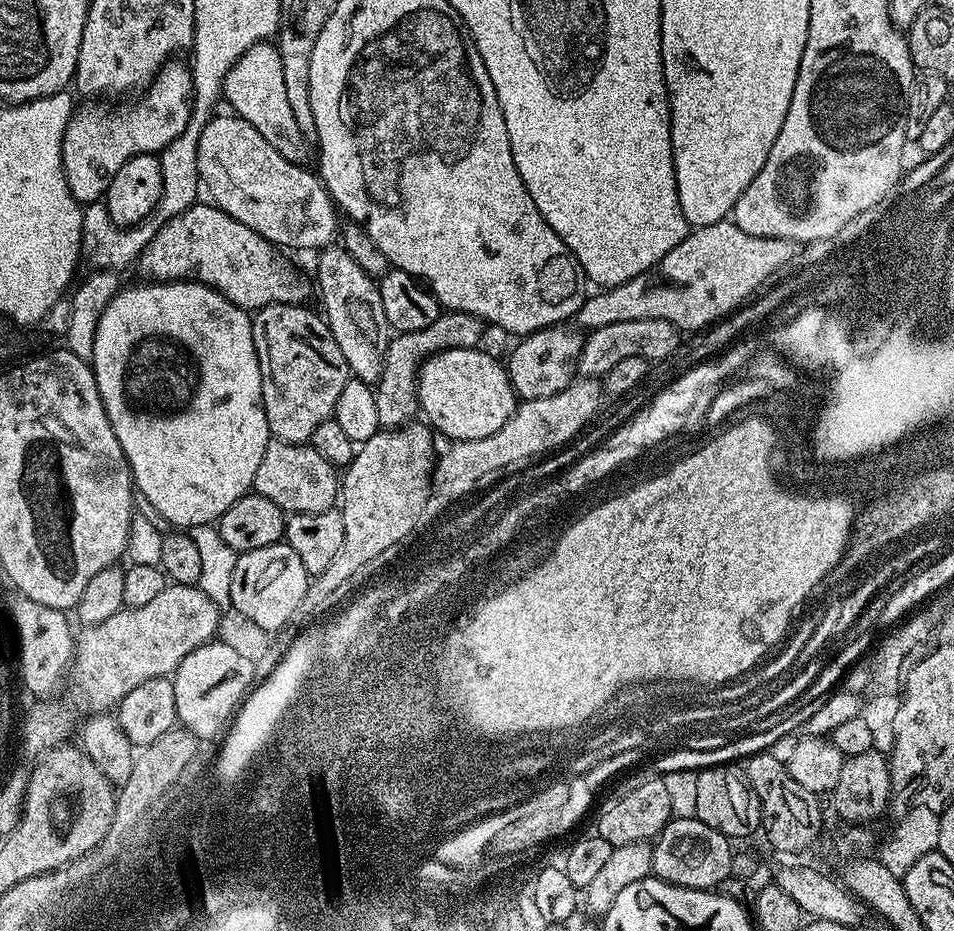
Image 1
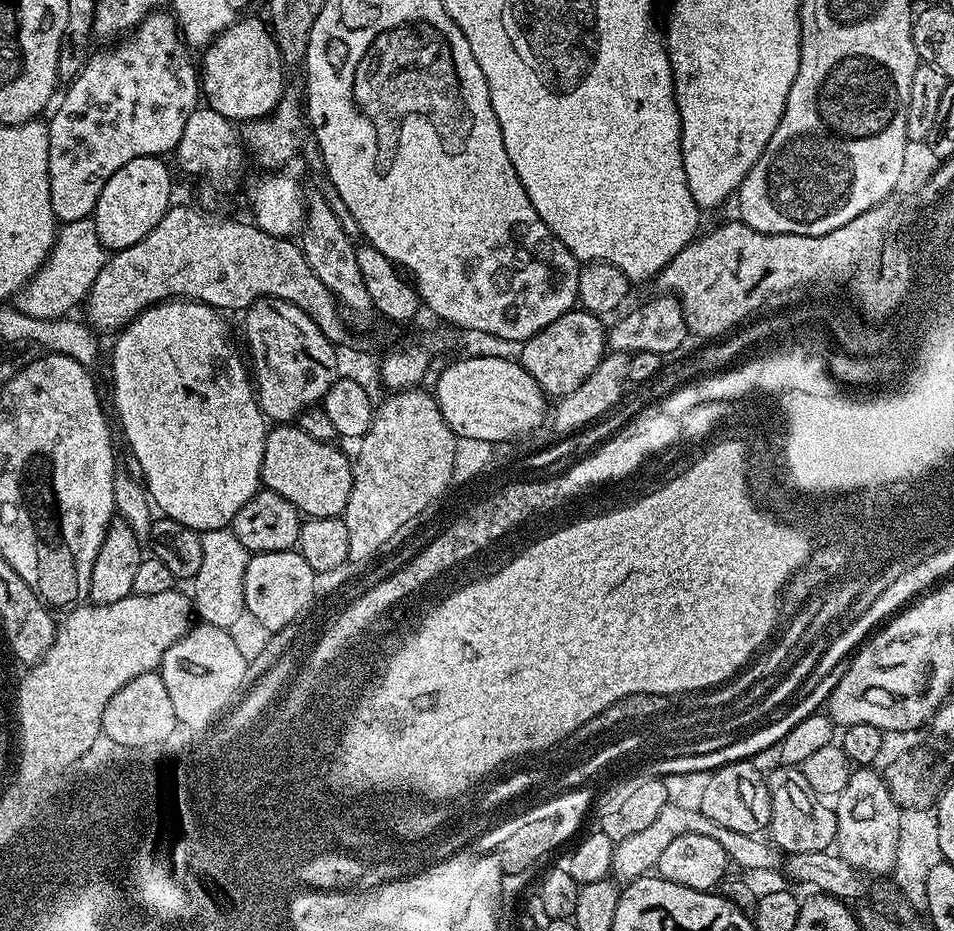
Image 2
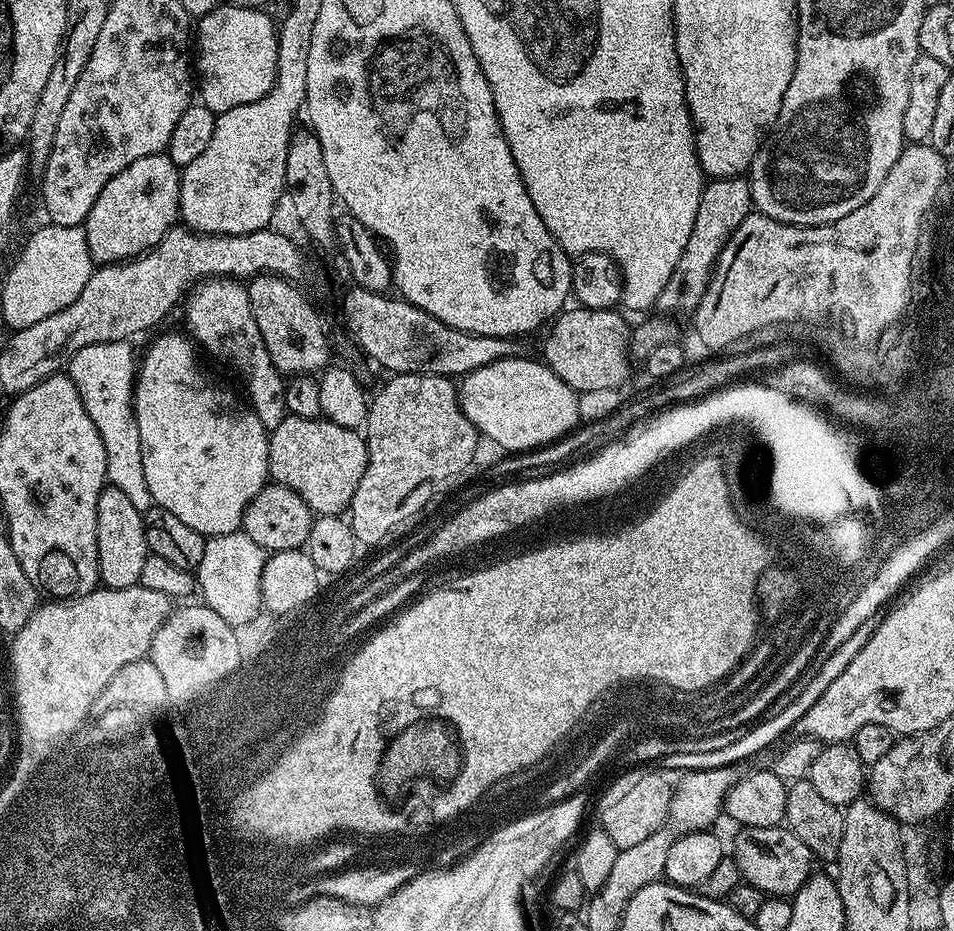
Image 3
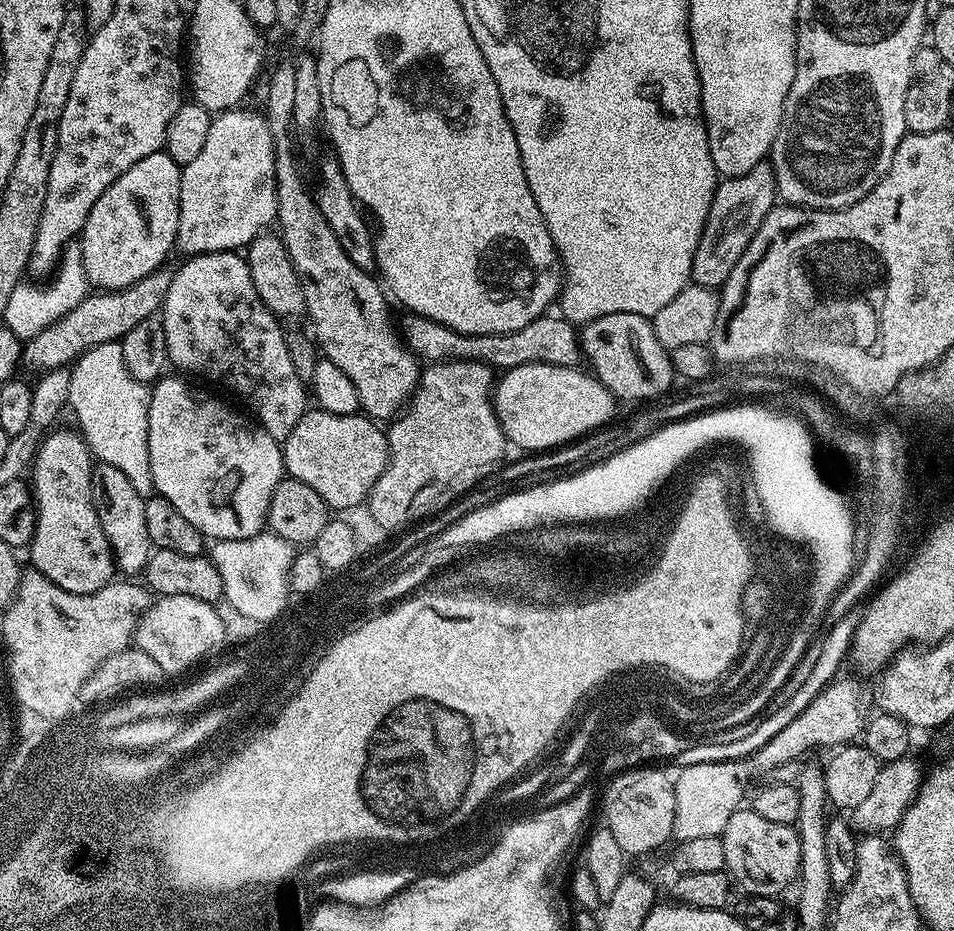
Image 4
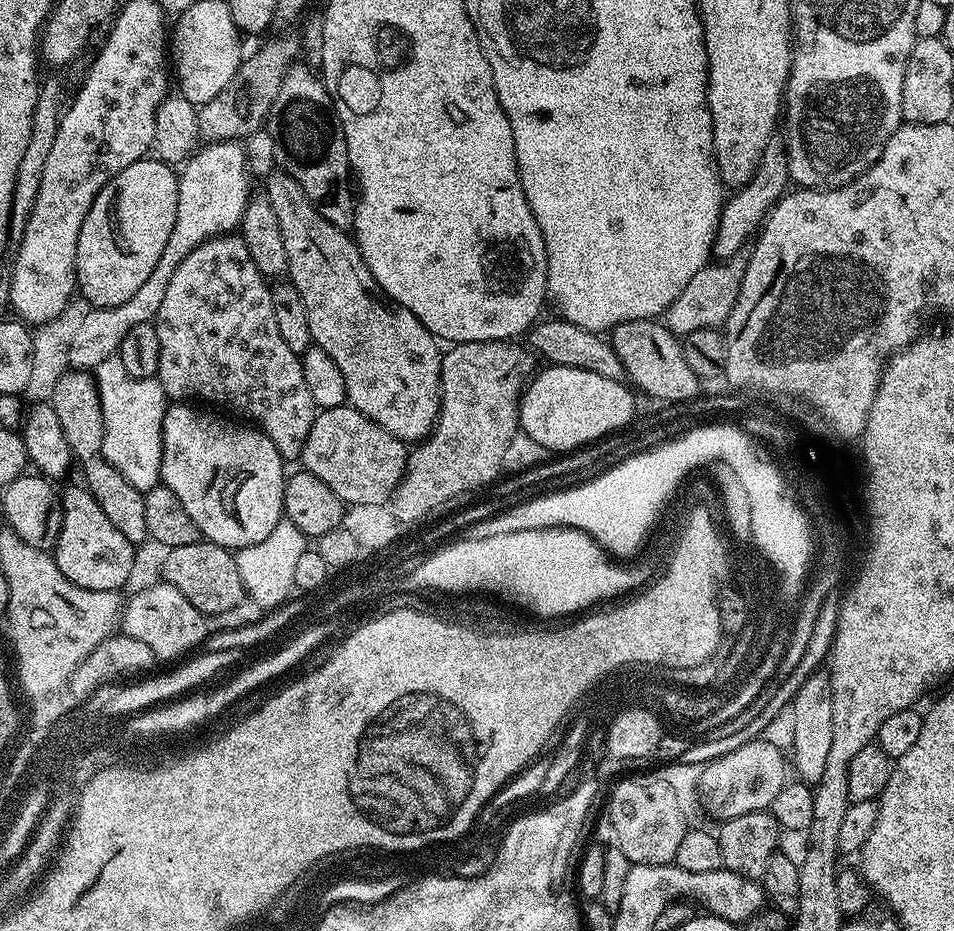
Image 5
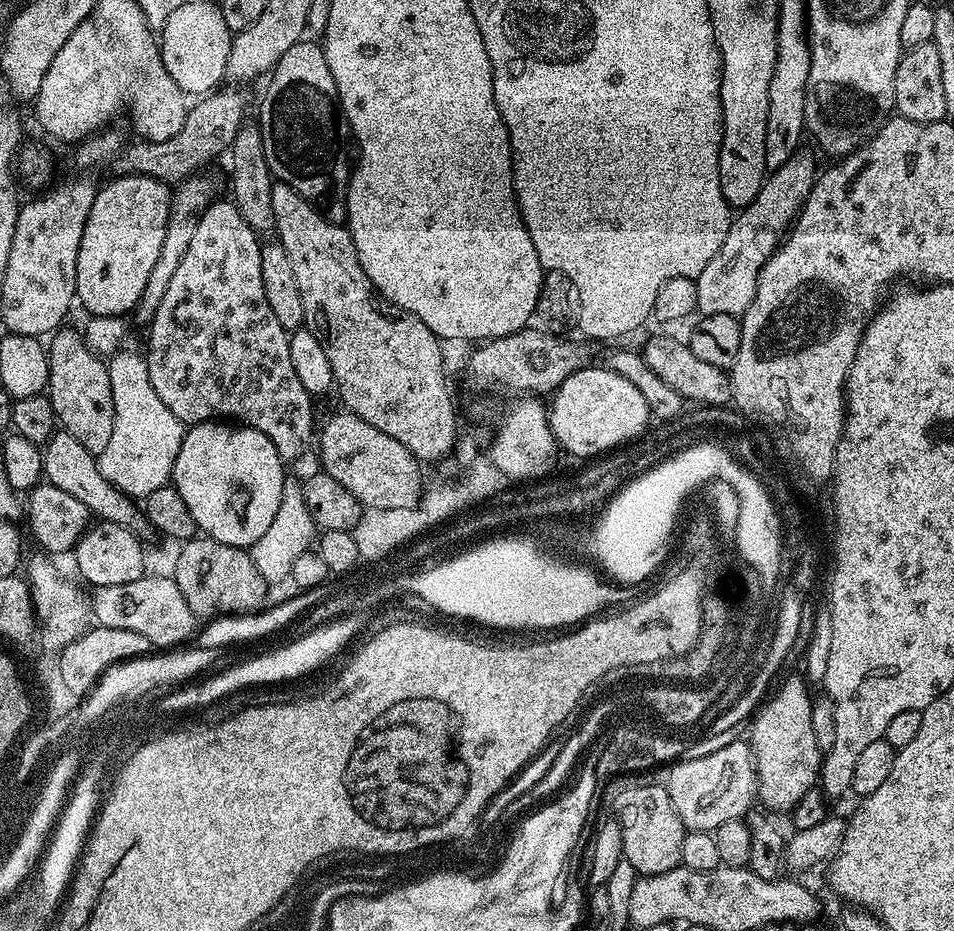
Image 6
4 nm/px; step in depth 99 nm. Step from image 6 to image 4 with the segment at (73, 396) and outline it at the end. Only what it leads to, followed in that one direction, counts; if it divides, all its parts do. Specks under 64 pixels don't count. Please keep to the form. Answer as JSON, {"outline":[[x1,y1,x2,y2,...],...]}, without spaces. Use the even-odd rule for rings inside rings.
{"outline":[[97,463,92,470,92,505,98,514,98,522,102,526,102,534,106,534,106,542,112,551,115,567,120,568,125,577,136,578,141,575,154,550,150,534,146,530,145,497,134,490,134,486,118,470,109,464]]}

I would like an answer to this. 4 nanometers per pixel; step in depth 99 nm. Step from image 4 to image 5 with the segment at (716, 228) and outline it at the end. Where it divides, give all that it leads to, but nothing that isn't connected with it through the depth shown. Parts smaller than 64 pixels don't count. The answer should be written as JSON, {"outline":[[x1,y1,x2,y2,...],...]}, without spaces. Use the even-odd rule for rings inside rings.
{"outline":[[773,134,750,182,739,185,733,191,736,193,733,196,731,193,725,199,716,237,712,243,712,256,720,260,729,260,731,256,737,255,741,251,740,247,753,239,754,233,763,225,772,207,789,191,789,188,788,146,783,135]]}

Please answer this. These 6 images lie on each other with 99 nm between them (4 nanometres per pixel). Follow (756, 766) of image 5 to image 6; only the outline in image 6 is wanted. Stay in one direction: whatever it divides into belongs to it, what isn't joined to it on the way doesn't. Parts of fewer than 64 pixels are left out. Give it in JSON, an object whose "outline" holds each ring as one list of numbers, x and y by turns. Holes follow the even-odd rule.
{"outline":[[738,738,730,746,722,746,722,750,714,750,714,754,677,759,668,769,666,787,670,802,674,802,674,810,678,810,678,818,682,818,689,832,715,833,722,822,745,817,757,803,756,764,747,739]]}

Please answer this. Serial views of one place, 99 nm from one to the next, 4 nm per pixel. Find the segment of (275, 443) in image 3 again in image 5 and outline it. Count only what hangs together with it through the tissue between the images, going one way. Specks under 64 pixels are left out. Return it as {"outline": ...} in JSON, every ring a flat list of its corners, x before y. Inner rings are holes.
{"outline":[[326,408,317,411,314,426,306,434,306,446,299,463,303,471,322,478,345,505,384,504,400,485,408,465,409,449,405,441,382,430,382,426,366,418,357,408]]}

